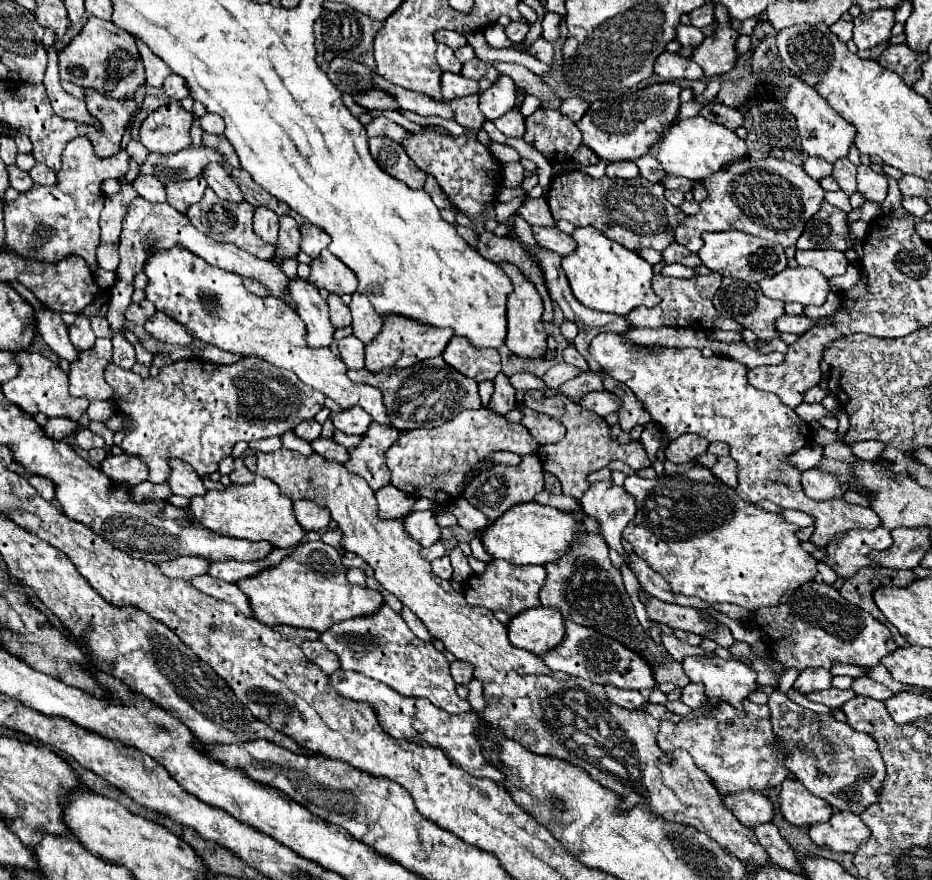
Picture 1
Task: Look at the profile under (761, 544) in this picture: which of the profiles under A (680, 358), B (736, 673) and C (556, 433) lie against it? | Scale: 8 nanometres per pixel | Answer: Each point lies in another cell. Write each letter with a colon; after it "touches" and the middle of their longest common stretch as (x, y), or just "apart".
A: touches (742, 498)
B: apart
C: apart

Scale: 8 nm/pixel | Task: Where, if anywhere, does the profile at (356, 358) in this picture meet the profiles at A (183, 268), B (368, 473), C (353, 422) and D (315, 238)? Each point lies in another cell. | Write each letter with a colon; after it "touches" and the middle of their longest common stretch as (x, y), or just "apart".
A: touches (343, 361)
B: apart
C: apart
D: apart

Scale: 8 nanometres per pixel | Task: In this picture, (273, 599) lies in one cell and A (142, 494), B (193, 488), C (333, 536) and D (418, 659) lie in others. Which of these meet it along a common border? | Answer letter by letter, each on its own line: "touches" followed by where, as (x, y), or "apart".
A: apart
B: apart
C: touches (332, 547)
D: touches (352, 617)

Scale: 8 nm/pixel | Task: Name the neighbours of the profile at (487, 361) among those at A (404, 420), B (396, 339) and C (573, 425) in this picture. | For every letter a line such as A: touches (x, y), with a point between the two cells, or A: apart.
A: touches (458, 370)
B: touches (448, 343)
C: apart

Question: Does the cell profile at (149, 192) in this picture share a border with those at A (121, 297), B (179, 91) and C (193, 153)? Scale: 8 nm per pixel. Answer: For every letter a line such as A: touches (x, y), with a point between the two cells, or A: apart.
A: touches (150, 201)
B: apart
C: touches (155, 176)

